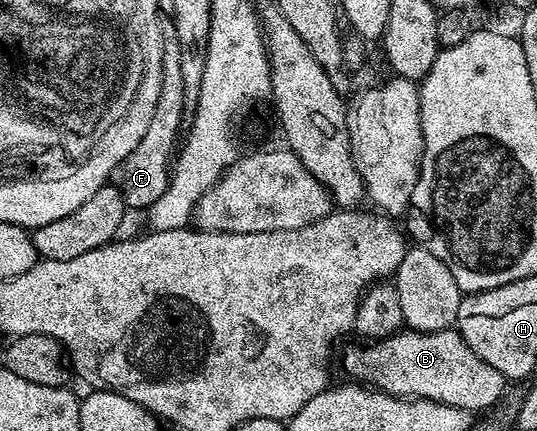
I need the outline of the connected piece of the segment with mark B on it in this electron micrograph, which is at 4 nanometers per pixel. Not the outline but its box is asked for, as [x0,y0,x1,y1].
[341,328,507,411]

